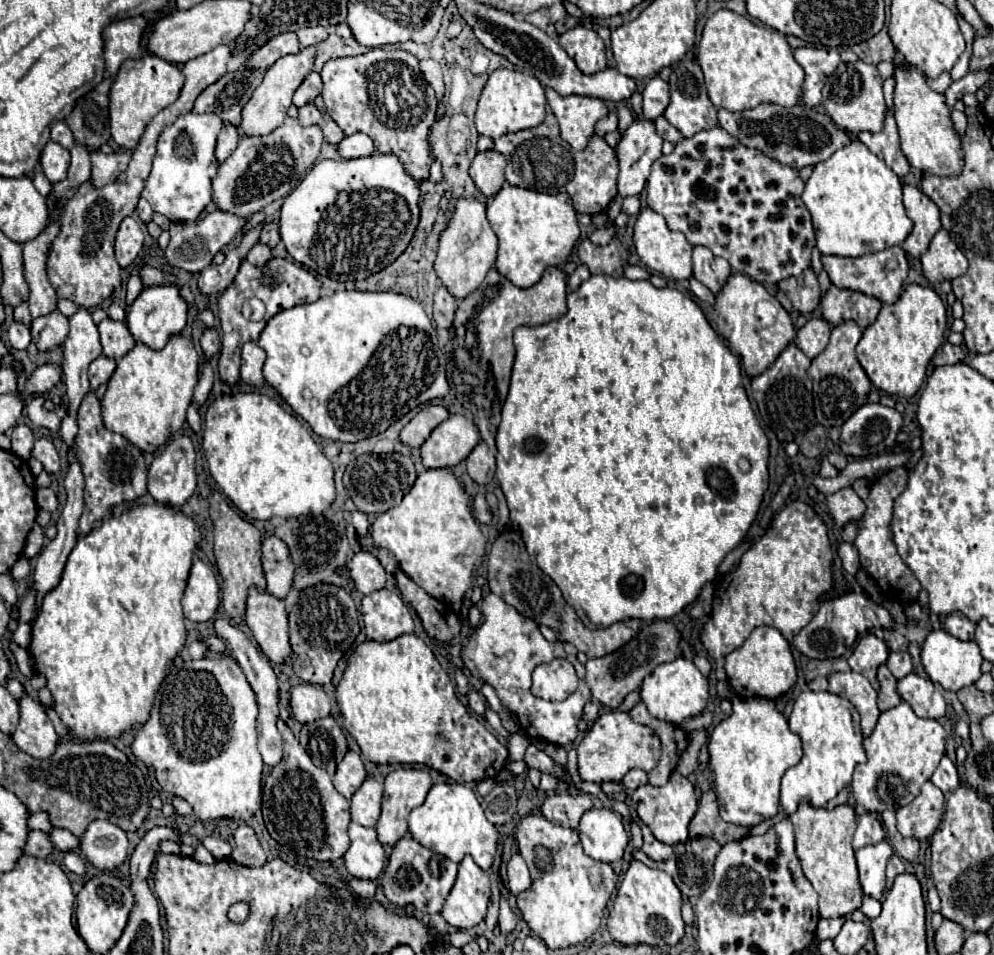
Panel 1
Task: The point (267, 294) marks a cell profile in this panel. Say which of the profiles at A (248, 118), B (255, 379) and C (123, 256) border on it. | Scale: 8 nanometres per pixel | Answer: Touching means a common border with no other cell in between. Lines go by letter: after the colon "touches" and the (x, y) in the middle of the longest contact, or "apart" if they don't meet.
A: apart
B: touches (241, 354)
C: apart

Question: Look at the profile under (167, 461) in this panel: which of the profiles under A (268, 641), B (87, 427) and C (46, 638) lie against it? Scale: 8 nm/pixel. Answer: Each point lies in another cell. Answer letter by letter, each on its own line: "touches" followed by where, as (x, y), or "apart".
A: apart
B: touches (147, 480)
C: touches (168, 503)

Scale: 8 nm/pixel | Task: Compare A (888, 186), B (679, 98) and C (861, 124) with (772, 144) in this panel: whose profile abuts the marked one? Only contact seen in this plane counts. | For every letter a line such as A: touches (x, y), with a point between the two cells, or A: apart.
A: touches (834, 152)
B: touches (717, 116)
C: touches (834, 121)

